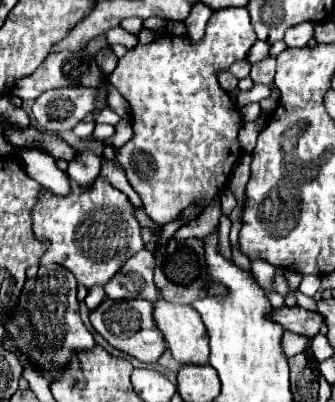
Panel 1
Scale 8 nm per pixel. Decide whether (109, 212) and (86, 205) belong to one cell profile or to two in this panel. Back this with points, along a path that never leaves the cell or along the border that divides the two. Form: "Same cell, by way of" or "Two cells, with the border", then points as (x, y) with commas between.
Same cell, by way of (98, 208)

